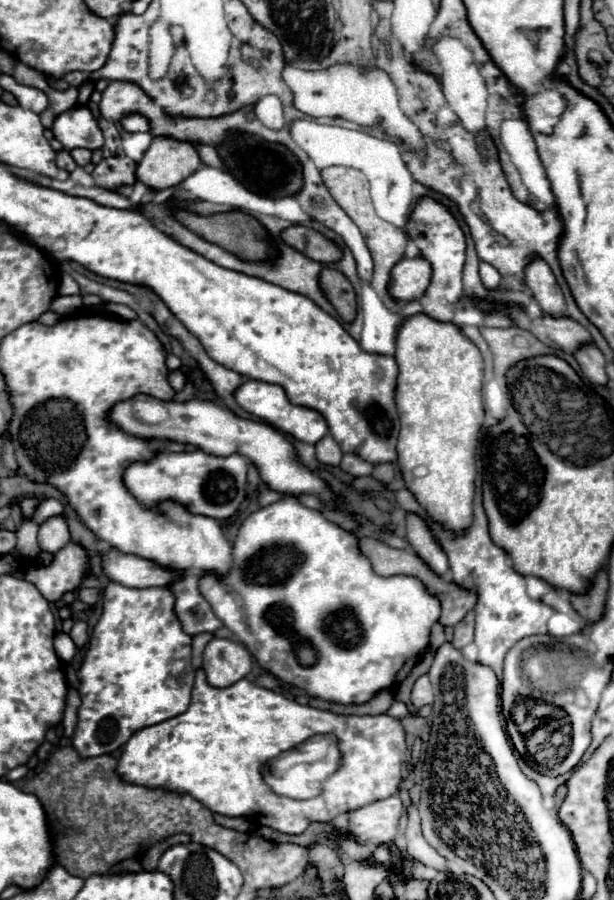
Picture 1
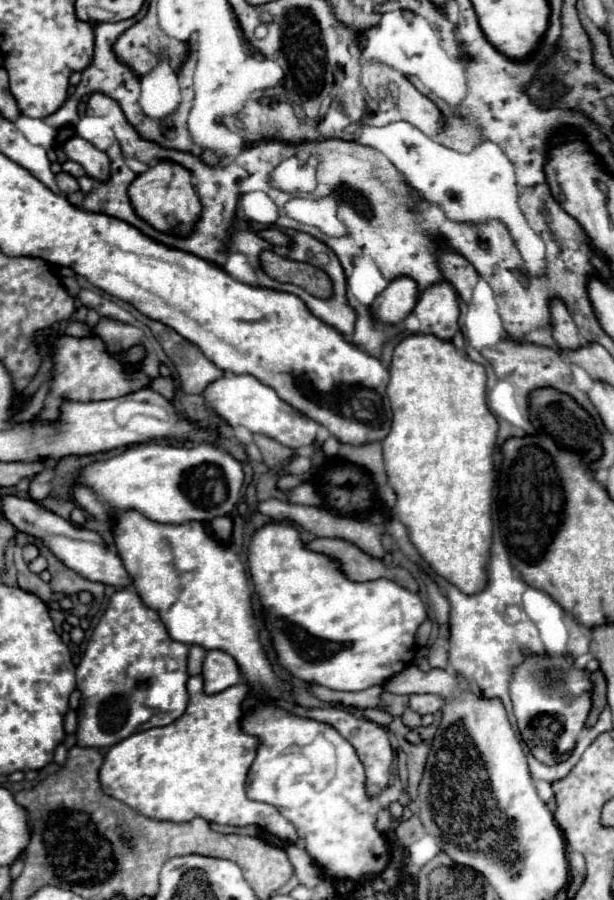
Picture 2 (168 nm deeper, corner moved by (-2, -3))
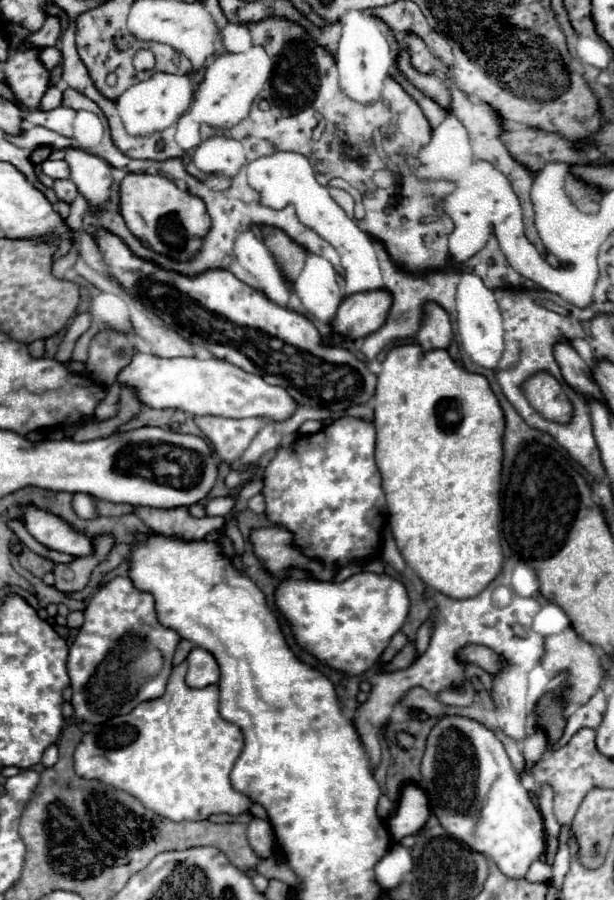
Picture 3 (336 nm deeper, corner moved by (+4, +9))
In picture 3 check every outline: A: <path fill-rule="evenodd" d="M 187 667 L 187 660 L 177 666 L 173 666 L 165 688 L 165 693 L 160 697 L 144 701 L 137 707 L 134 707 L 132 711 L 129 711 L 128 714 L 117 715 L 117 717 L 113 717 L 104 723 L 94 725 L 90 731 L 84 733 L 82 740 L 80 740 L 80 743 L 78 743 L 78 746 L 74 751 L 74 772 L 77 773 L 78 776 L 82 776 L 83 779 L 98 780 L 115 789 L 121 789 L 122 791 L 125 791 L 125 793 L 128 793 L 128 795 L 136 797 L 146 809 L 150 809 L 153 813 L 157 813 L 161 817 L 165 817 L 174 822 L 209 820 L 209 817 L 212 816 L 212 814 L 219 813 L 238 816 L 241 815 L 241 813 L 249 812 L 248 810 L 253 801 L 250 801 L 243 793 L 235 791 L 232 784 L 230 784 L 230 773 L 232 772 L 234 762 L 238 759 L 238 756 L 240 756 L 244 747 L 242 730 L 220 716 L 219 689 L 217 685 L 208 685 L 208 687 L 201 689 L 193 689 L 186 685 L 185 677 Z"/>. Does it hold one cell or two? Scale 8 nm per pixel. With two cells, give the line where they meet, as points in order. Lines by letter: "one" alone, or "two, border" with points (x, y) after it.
A: one

